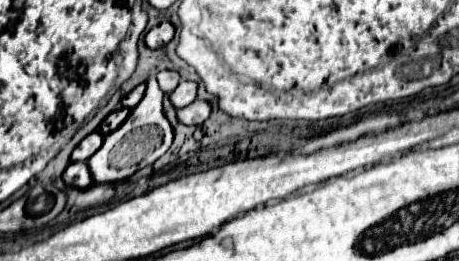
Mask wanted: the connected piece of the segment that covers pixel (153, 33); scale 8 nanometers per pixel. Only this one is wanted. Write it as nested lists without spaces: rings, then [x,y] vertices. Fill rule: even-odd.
[[[162,22],[162,24],[154,26],[154,28],[146,34],[146,46],[152,48],[152,50],[162,48],[162,46],[166,46],[166,44],[174,38],[174,32],[176,32],[176,28],[174,28],[172,22]]]

